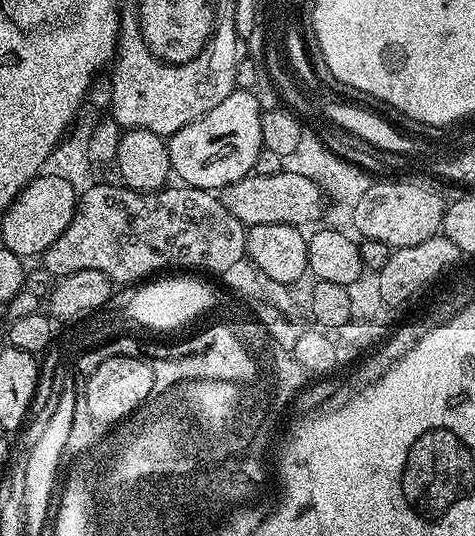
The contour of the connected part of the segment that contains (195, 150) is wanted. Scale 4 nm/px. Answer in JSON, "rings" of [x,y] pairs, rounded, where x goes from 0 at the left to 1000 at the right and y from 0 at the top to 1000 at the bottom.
{"rings":[[[528,168],[488,170],[484,181],[476,181],[476,188],[467,188],[467,196],[451,196],[451,203],[442,203],[442,211],[434,211],[417,226],[375,241],[375,248],[352,254],[362,326],[379,332],[373,336],[381,343],[455,360],[482,349],[493,338],[533,325],[552,272],[549,213],[539,179]]]}

